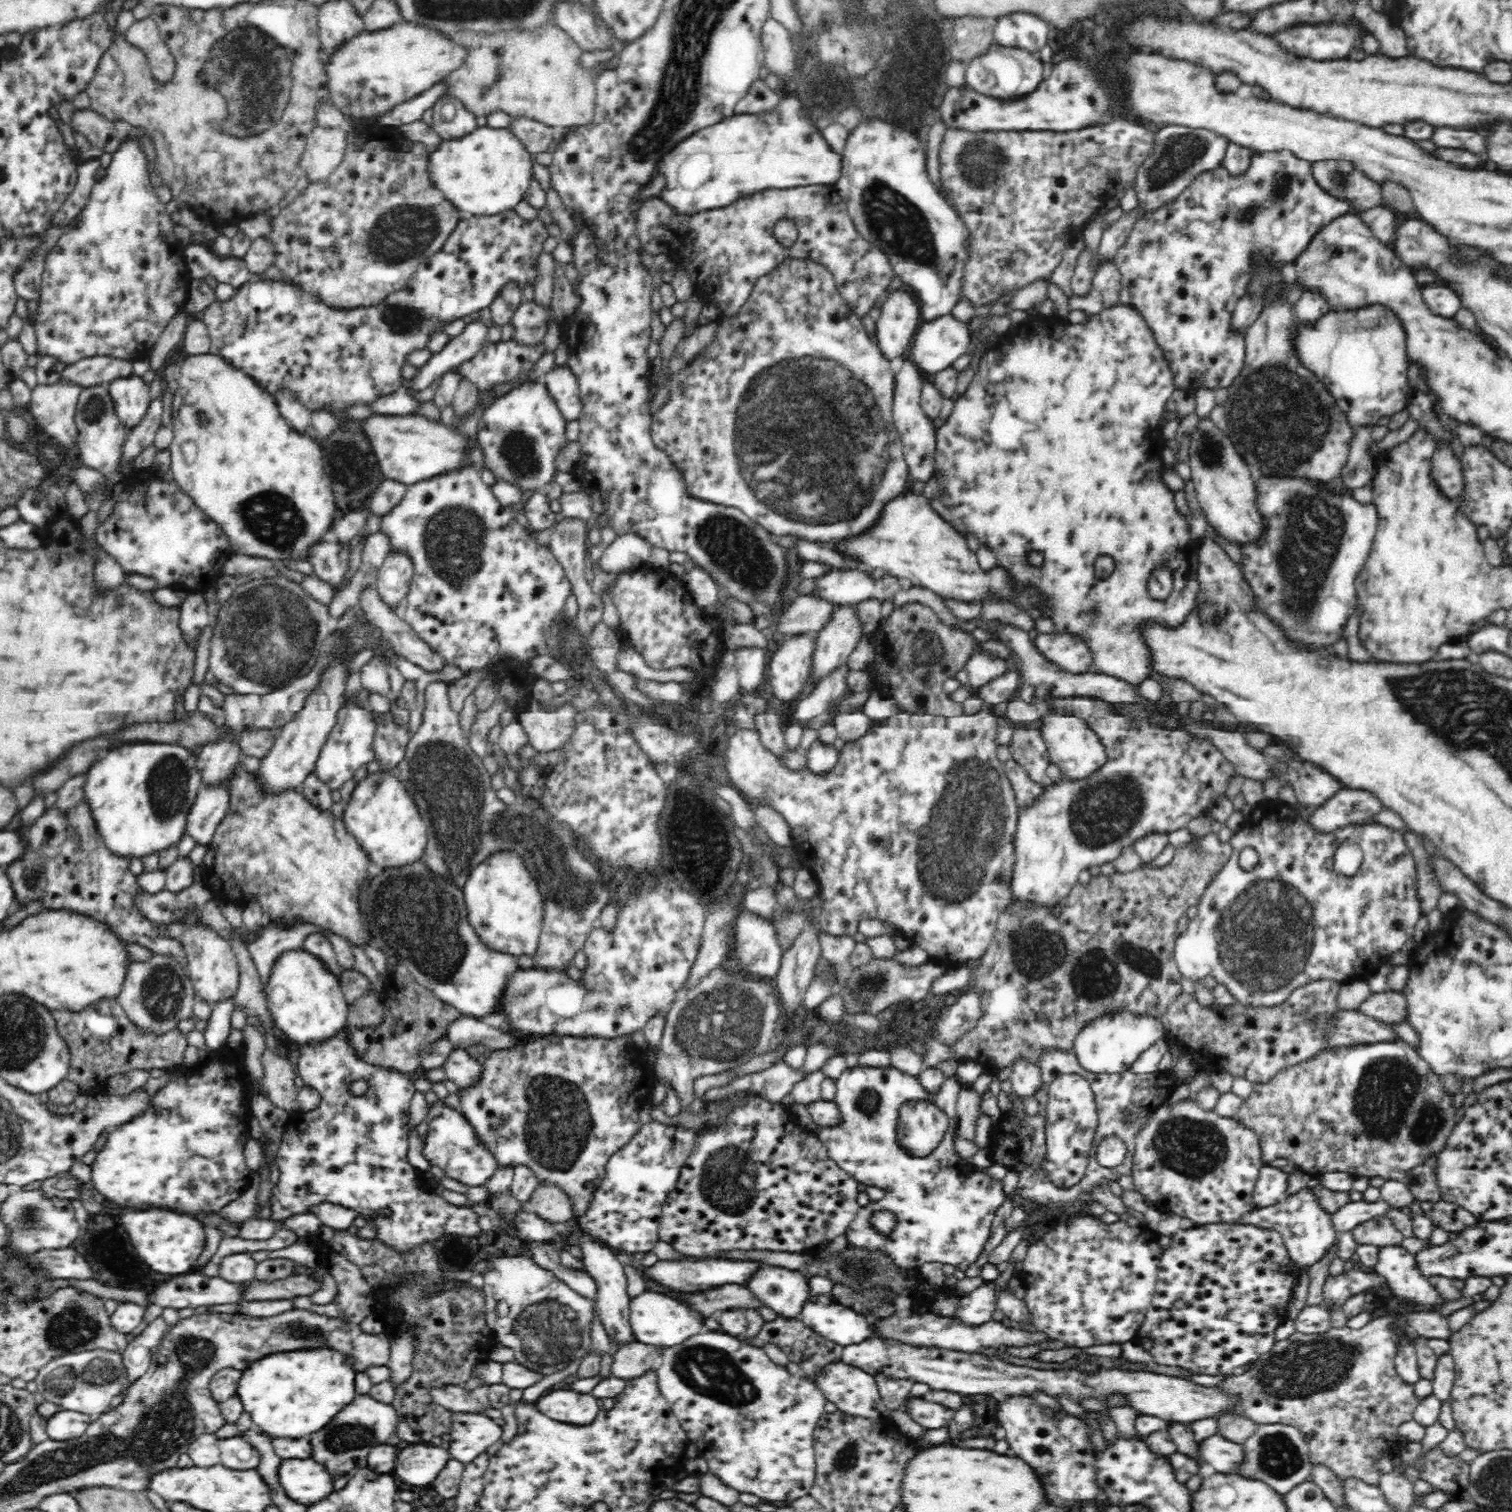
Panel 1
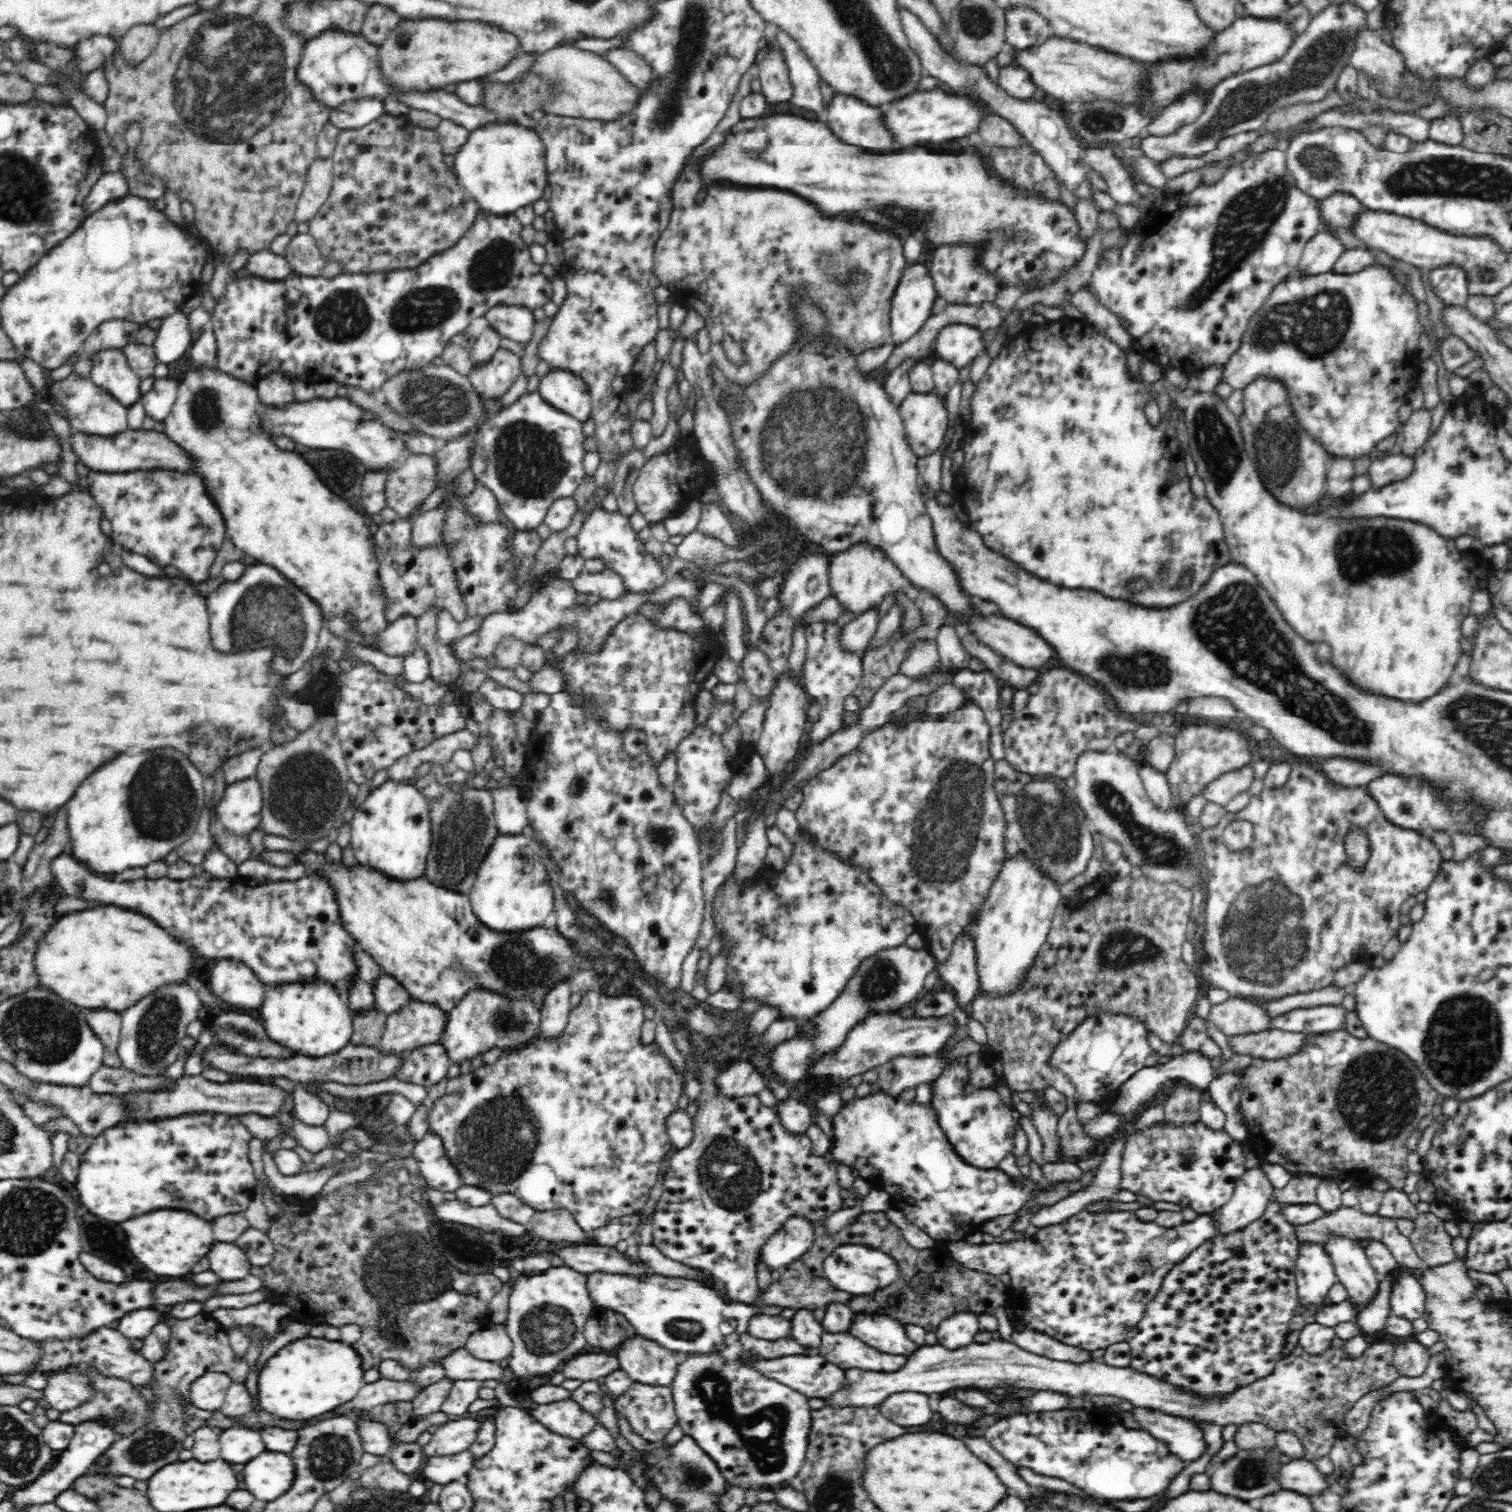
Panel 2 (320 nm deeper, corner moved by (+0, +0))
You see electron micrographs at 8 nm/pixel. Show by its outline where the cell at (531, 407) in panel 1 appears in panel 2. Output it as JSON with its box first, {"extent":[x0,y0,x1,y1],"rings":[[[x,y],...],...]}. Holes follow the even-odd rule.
{"extent":[470,392,586,530],"rings":[[[526,392],[510,406],[500,410],[478,432],[477,446],[470,469],[480,484],[488,487],[498,497],[500,509],[518,530],[532,530],[543,524],[546,511],[554,499],[568,498],[582,484],[586,473],[583,467],[583,422],[557,410],[536,392]]]}

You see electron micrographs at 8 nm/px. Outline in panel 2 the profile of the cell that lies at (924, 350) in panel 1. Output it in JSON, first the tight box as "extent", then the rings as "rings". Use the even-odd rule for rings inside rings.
{"extent":[935,324,985,369],"rings":[[[969,324],[943,326],[935,340],[937,358],[951,362],[957,369],[964,368],[985,352],[982,331]]]}

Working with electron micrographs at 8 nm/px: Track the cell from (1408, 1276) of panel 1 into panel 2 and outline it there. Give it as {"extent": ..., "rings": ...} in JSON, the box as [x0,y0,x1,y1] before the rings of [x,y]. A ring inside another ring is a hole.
{"extent":[1389,1264,1426,1321],"rings":[[[1397,1264],[1391,1272],[1389,1306],[1391,1314],[1414,1321],[1423,1317],[1426,1291],[1414,1269]]]}

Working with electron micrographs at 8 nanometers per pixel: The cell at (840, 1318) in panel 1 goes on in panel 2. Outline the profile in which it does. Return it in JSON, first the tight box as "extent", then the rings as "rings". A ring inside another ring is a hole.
{"extent":[846,1314,918,1354],"rings":[[[856,1314],[854,1316],[854,1332],[852,1322],[846,1330],[846,1334],[854,1334],[868,1346],[874,1346],[878,1350],[886,1350],[890,1354],[910,1354],[910,1350],[916,1350],[918,1346],[906,1336],[906,1326],[902,1321],[882,1314]]]}

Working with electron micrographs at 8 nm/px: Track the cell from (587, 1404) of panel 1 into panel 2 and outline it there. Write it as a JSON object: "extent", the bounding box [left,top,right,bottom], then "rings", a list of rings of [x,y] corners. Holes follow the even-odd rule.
{"extent":[531,1398,598,1439],"rings":[[[571,1398],[542,1404],[531,1414],[546,1428],[566,1437],[581,1439],[598,1424],[597,1414],[583,1410]]]}

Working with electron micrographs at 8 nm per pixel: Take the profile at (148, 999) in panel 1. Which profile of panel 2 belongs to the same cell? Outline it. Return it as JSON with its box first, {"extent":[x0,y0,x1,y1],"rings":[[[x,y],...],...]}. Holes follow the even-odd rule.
{"extent":[118,982,203,1076],"rings":[[[187,982],[164,983],[152,994],[140,998],[134,1006],[126,1007],[121,1013],[121,1034],[118,1055],[122,1057],[122,1066],[139,1075],[156,1076],[162,1074],[172,1064],[178,1054],[184,1051],[182,1040],[186,1037],[186,1028],[192,1020],[198,1018],[203,1003],[198,994]]]}

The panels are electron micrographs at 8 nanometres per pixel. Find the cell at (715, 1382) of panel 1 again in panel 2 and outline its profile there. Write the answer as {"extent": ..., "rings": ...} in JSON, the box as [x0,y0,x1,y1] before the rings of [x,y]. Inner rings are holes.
{"extent":[669,1350,813,1489],"rings":[[[720,1350],[686,1354],[684,1360],[679,1362],[676,1376],[669,1387],[672,1388],[672,1399],[676,1404],[677,1424],[715,1462],[728,1485],[756,1489],[776,1488],[782,1484],[788,1486],[803,1470],[813,1410],[808,1404],[809,1397],[802,1391],[769,1378],[756,1366],[740,1358],[730,1360]]]}

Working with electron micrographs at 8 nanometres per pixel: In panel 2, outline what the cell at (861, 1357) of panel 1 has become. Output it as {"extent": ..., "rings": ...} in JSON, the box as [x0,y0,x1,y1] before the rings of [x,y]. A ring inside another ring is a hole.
{"extent":[817,1332,910,1373],"rings":[[[823,1332],[817,1350],[822,1357],[843,1370],[854,1368],[878,1373],[898,1372],[910,1358],[908,1354],[886,1354],[874,1350],[872,1346],[856,1340],[855,1336],[846,1336],[842,1332]]]}

